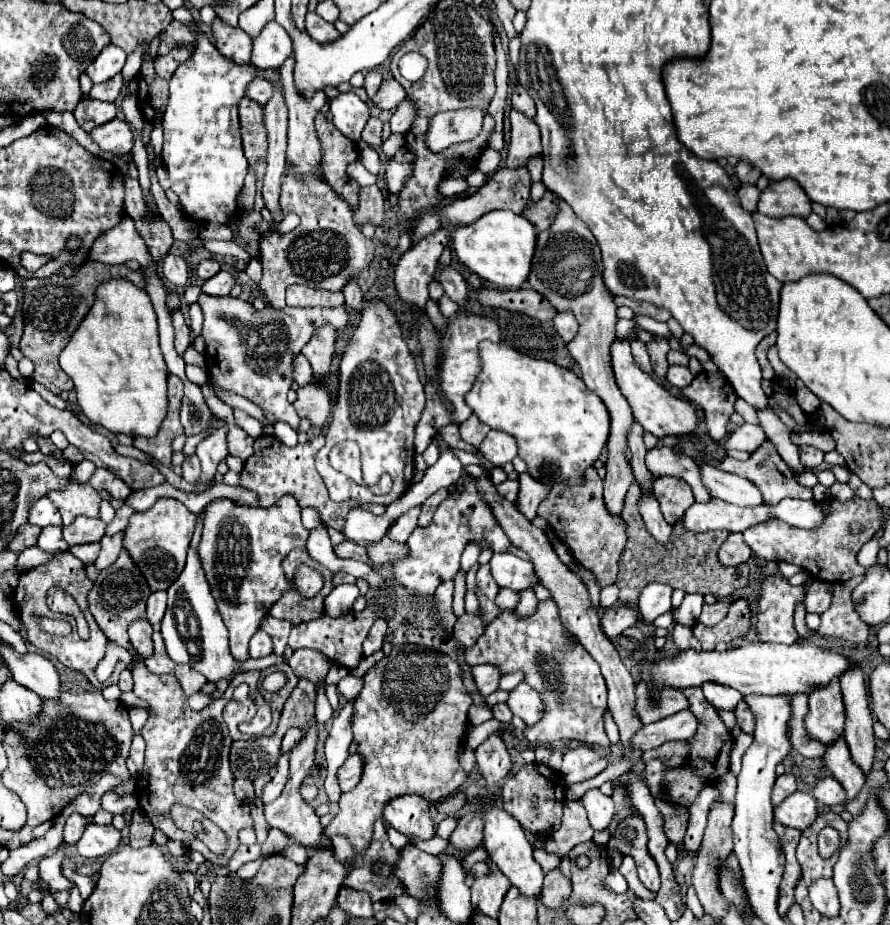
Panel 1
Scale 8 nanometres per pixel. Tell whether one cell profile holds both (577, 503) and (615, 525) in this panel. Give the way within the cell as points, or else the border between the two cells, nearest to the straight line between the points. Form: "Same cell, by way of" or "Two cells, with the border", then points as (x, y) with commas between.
Same cell, by way of (595, 515)

